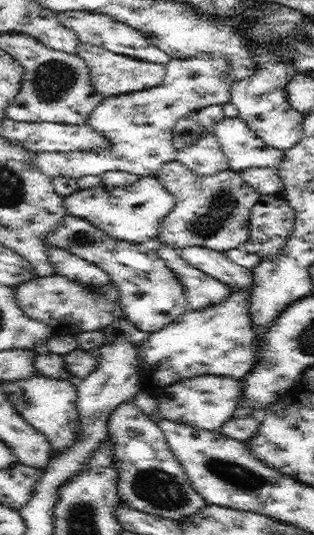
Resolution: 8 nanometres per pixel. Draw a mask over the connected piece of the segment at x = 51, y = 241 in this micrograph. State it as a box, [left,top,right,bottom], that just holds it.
[46,214,193,332]

